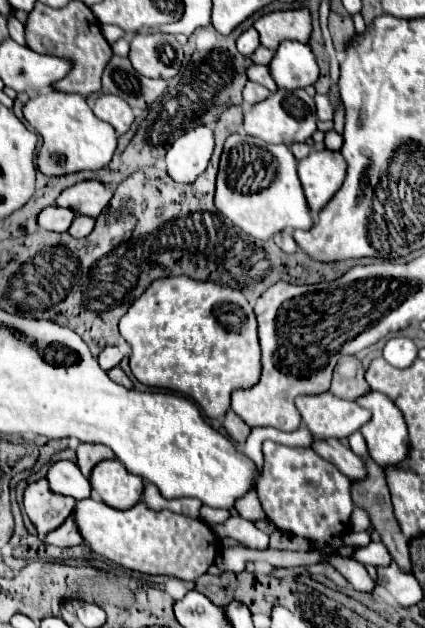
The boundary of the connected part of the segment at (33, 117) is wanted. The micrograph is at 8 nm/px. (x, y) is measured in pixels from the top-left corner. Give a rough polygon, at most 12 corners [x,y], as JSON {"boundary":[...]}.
{"boundary":[[78,94],[26,102],[48,176],[104,168],[116,132]]}

